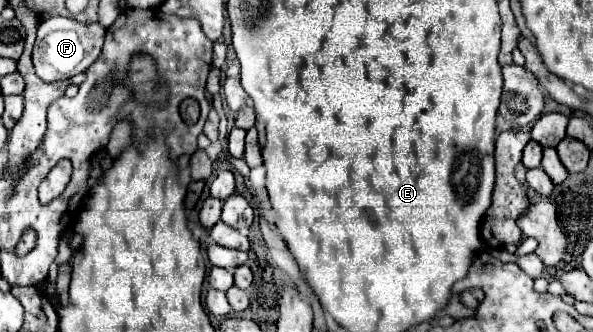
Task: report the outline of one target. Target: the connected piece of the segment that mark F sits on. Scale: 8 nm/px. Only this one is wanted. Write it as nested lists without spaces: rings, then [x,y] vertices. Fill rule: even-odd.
[[[53,16],[43,20],[39,24],[33,48],[33,64],[37,76],[45,82],[57,82],[85,72],[101,54],[103,38],[105,38],[105,28],[101,24],[87,26],[73,18],[63,18],[63,16]]]

